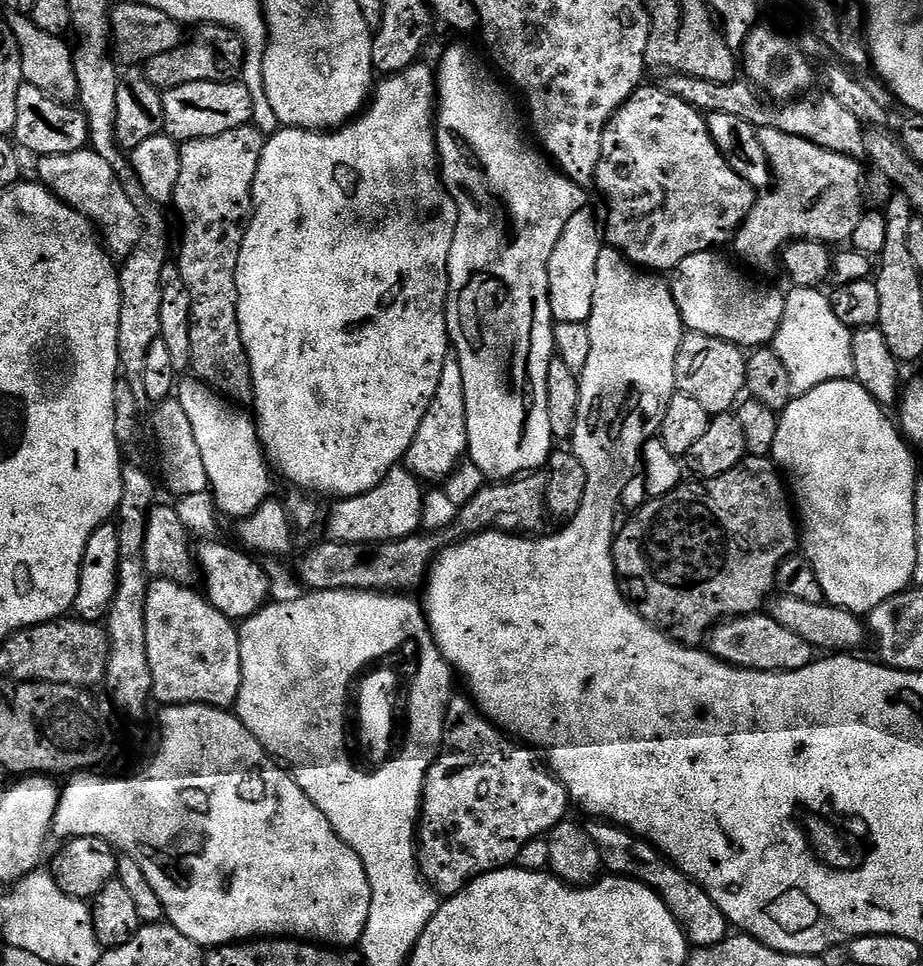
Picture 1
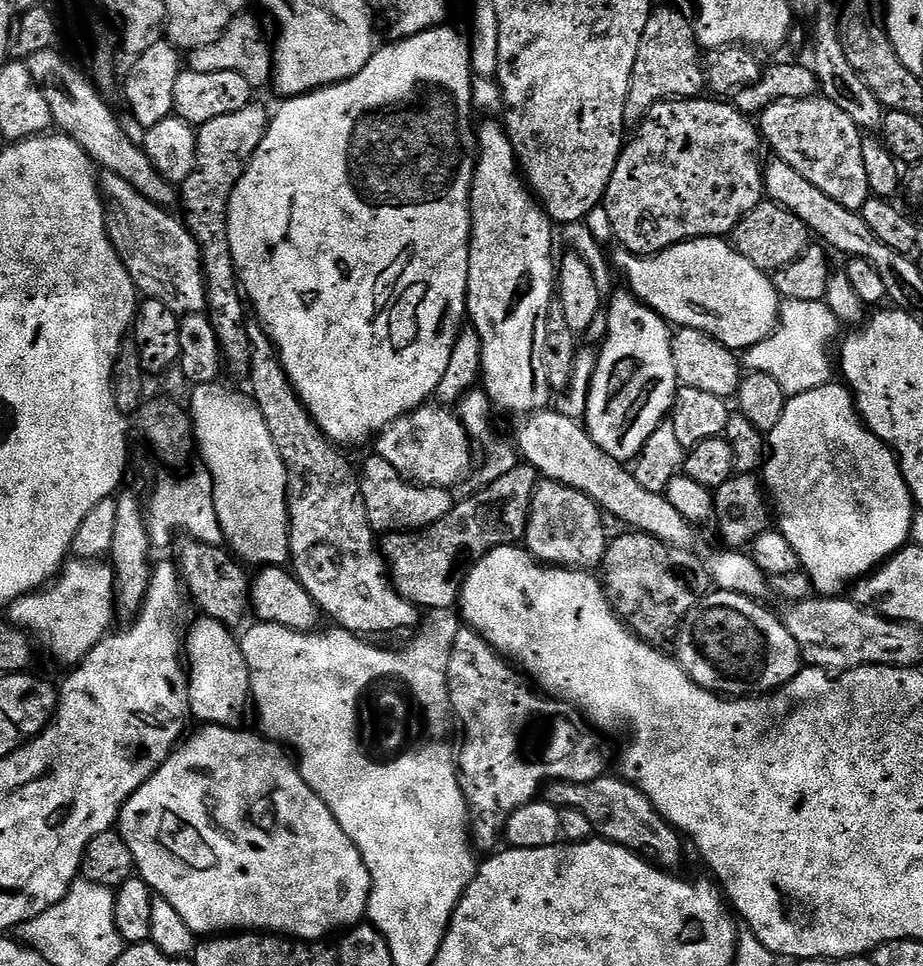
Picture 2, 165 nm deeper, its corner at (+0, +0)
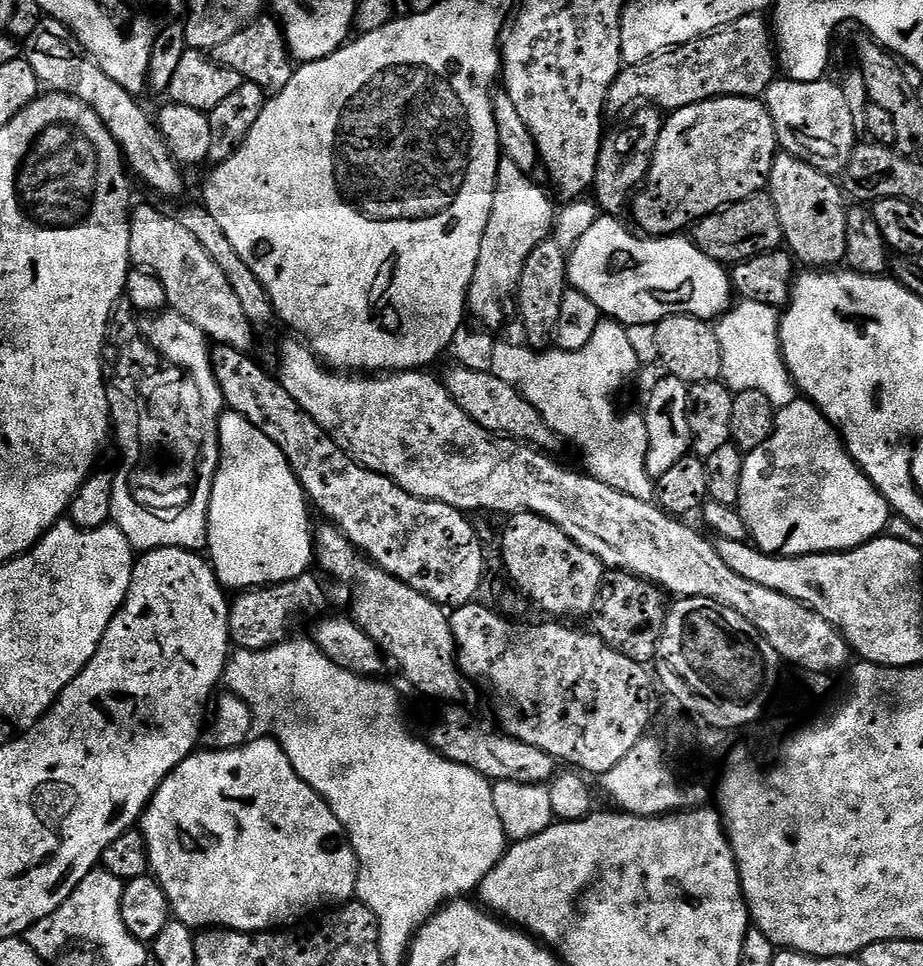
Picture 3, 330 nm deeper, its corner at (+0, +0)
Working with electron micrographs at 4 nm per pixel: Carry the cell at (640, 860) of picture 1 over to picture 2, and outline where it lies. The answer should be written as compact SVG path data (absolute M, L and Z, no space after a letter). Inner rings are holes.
M616 774L599 776L594 782L566 782L553 780L545 787L543 799L555 808L578 808L590 818L593 833L599 839L621 844L632 852L652 848L655 863L664 870L676 870L684 860L684 844L681 833L677 832L667 820L660 817L655 806L628 780Z

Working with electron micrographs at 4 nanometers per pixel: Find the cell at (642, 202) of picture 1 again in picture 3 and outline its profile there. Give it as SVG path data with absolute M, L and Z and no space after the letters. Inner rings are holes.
M723 96L679 108L665 119L648 178L630 205L635 227L652 238L675 236L711 212L763 193L777 155L774 122L759 99Z

